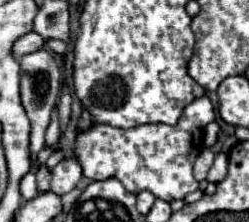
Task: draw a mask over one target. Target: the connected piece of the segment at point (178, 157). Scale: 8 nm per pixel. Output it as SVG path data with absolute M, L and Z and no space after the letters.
M201 96L183 108L183 114L175 126L167 124L143 124L135 128L115 128L109 124L97 124L87 132L77 134L75 154L83 166L83 174L91 180L107 180L109 176L121 180L129 192L137 194L149 190L155 198L177 200L199 188L193 178L193 162L203 146L203 128L213 122L215 108L207 96Z

